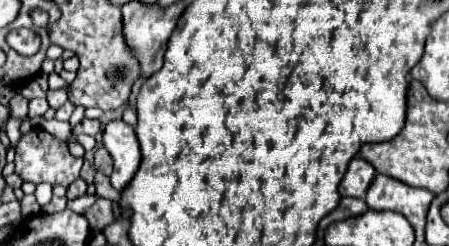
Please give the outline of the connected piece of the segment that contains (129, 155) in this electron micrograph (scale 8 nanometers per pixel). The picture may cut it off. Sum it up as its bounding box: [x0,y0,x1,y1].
[102,119,142,191]

